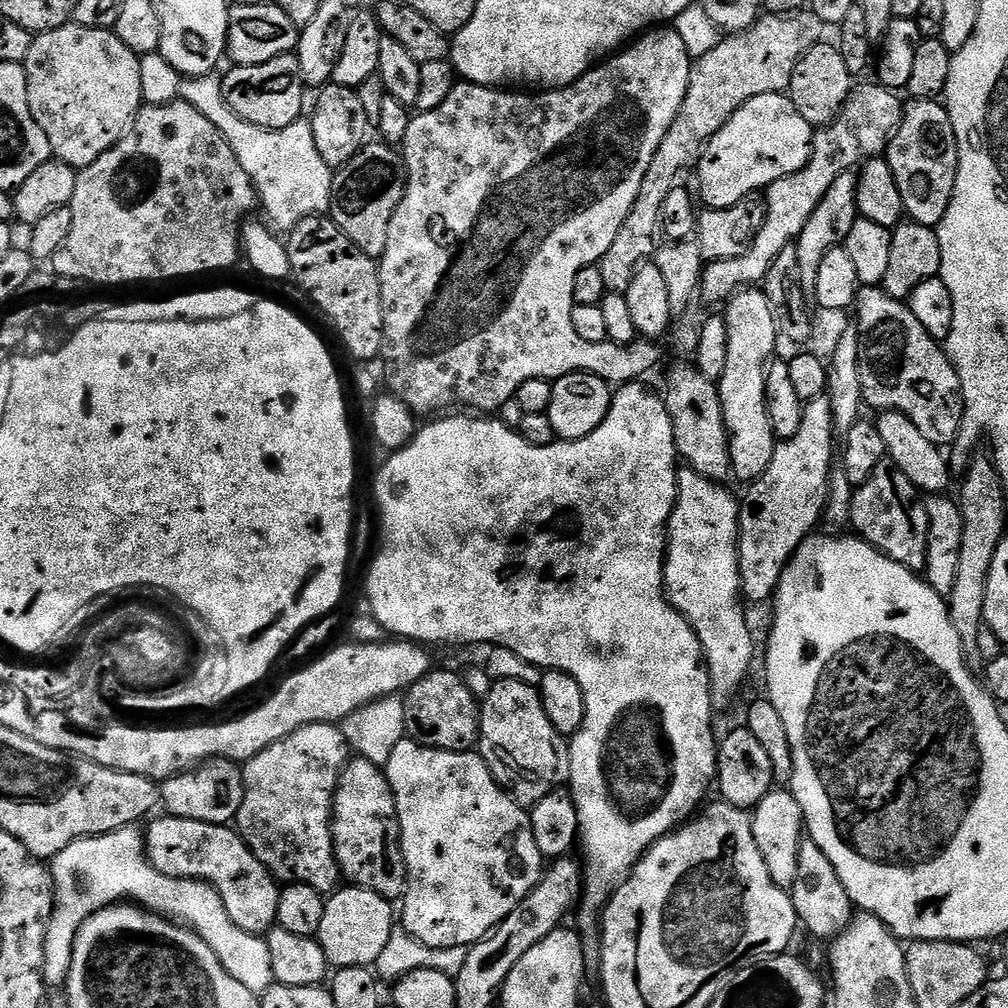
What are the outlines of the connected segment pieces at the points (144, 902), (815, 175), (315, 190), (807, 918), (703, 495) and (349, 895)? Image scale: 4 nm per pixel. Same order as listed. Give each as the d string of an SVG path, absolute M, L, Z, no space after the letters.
M139 827L119 828L101 836L87 836L81 840L70 842L70 846L66 846L66 850L62 850L57 856L52 857L50 871L52 886L56 894L56 905L52 907L52 917L48 920L46 942L44 943L45 985L63 985L65 983L68 967L72 961L72 943L82 921L87 916L93 916L98 910L109 908L111 904L128 901L149 912L155 912L157 916L163 916L197 932L202 938L202 942L206 942L210 946L210 950L214 950L214 954L218 954L218 962L222 962L222 966L226 966L229 974L238 978L238 982L242 982L242 986L246 986L246 990L263 994L267 988L272 987L276 975L274 966L270 966L270 950L267 939L264 936L246 934L246 930L238 930L238 926L234 926L234 922L230 922L230 914L226 914L226 906L220 895L204 881L170 878L159 872L154 865L149 864L144 851L144 832Z
M879 82L853 87L848 101L842 106L838 118L815 133L812 137L812 156L802 170L778 178L766 190L768 213L758 238L754 238L746 254L729 260L713 260L705 267L700 279L700 296L712 304L723 305L738 292L759 285L766 278L774 258L782 254L802 234L802 226L810 222L814 206L822 202L826 190L830 190L838 174L859 169L866 160L875 160L885 155L892 135L898 130L904 113L904 104L895 91Z
M216 74L181 78L178 82L178 97L185 100L190 106L194 106L194 110L198 110L198 114L210 118L210 122L214 122L214 126L222 134L222 138L226 138L226 142L230 146L230 150L234 150L238 162L242 162L242 170L246 170L246 174L250 176L250 182L256 187L259 203L262 208L264 204L264 212L268 215L267 223L273 229L288 234L292 229L298 227L307 216L319 216L328 212L334 172L333 169L328 168L326 162L318 154L318 147L314 142L314 130L307 119L301 118L290 126L273 132L257 130L253 124L238 118L238 114L234 114L234 110L230 110L224 97L224 81Z
M810 838L800 841L798 850L798 878L790 889L796 919L816 940L831 942L848 929L854 915L852 899L846 894L830 858Z
M681 467L676 474L676 505L666 525L666 551L664 554L664 594L669 604L677 608L690 622L698 642L704 648L704 662L712 679L712 699L715 707L728 708L736 700L752 659L756 656L756 644L744 617L744 608L736 604L740 591L740 505L724 489L723 483L707 480L693 468Z
M344 886L331 893L324 905L318 937L329 965L333 969L375 965L378 954L382 954L386 942L390 942L394 930L392 908L389 901L365 888Z

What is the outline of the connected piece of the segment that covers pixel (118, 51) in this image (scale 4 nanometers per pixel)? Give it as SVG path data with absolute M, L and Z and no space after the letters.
M75 22L63 24L58 30L39 33L33 39L30 50L22 63L26 74L30 114L34 114L34 122L38 122L38 126L42 126L42 134L46 134L46 142L50 142L50 150L55 159L66 162L71 168L79 170L98 162L98 158L102 158L102 154L106 154L106 150L110 150L120 139L129 135L132 123L136 121L136 115L140 113L140 109L144 104L142 98L142 66L140 65L140 57L137 56L134 50L130 50L130 46L126 46L126 42L122 42L122 38L116 36L113 29L91 28Z

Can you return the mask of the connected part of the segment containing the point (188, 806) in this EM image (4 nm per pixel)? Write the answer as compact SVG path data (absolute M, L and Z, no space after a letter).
M209 760L170 777L158 788L158 800L167 815L211 824L231 825L242 806L243 797L244 773L230 760Z

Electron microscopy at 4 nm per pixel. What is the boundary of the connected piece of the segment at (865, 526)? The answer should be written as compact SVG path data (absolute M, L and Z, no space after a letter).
M890 459L878 462L874 474L866 478L853 491L852 503L848 505L850 524L855 535L868 544L873 544L883 556L889 556L894 562L906 566L912 572L923 573L926 566L926 546L930 534L928 521L929 505L922 501L919 488L898 470L898 466Z

